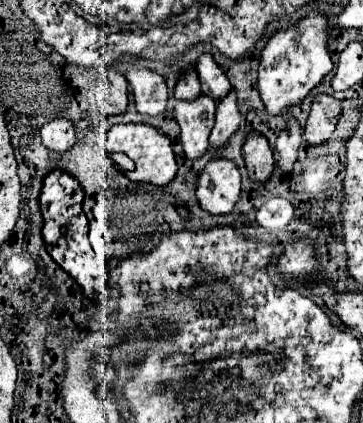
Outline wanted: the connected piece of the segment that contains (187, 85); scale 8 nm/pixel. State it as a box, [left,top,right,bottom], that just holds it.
[175,71,201,99]

